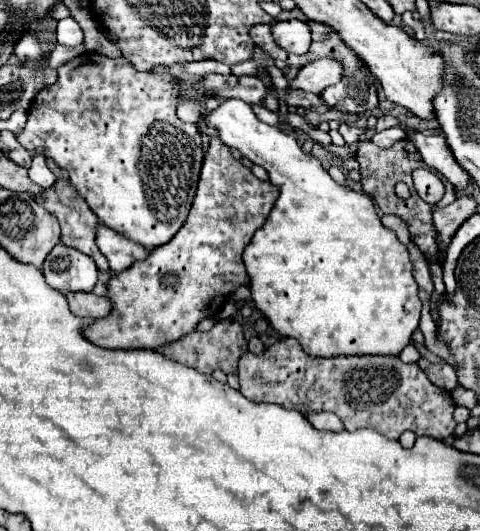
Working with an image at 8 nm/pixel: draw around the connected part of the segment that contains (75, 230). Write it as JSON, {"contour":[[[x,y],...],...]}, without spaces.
{"contour":[[[57,182],[53,188],[45,190],[43,196],[39,196],[37,202],[59,220],[59,224],[61,224],[61,242],[63,244],[67,244],[71,248],[77,248],[83,254],[91,256],[101,272],[109,272],[107,258],[99,252],[97,244],[95,244],[95,232],[97,232],[97,228],[99,228],[101,222],[97,220],[97,216],[93,214],[93,210],[87,206],[87,202],[77,194],[77,190],[69,182]]]}

